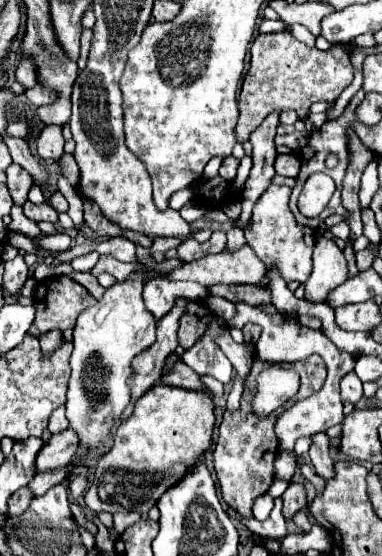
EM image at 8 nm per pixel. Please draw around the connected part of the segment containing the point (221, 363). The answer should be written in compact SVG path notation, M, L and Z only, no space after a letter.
M215 320L207 330L207 336L203 336L193 348L183 352L181 362L197 374L209 374L223 384L229 384L233 378L233 366L215 344L215 338L221 334L223 328L225 324L221 320Z

